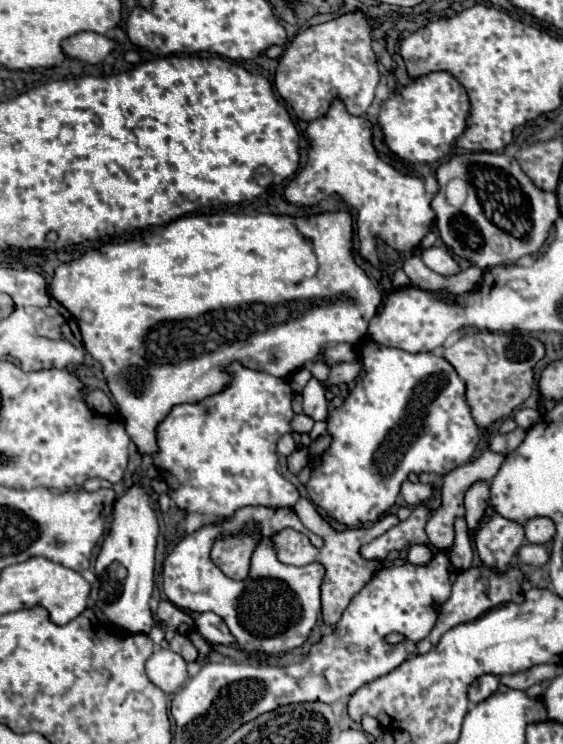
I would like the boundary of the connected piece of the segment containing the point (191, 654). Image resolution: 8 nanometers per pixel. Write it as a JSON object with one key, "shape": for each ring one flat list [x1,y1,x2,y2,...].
{"shape":[[175,634,175,638,169,642,169,646,171,646,173,652,181,654,187,662,193,662,193,660,197,658,197,650,195,650,195,646,193,646,185,636,181,636,181,634]]}

